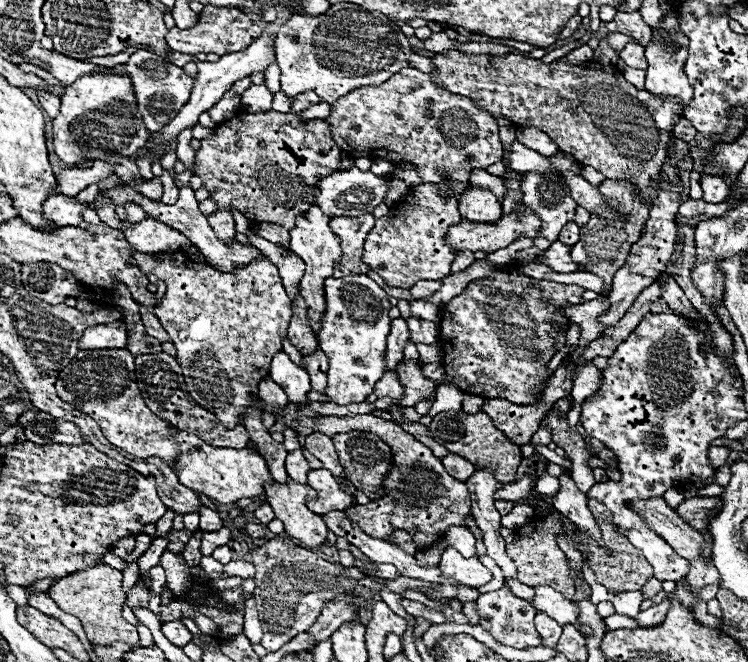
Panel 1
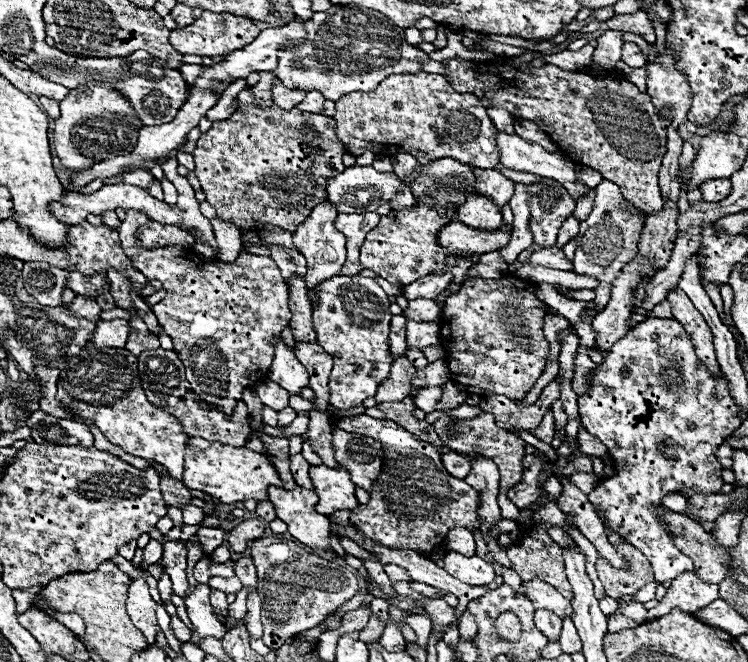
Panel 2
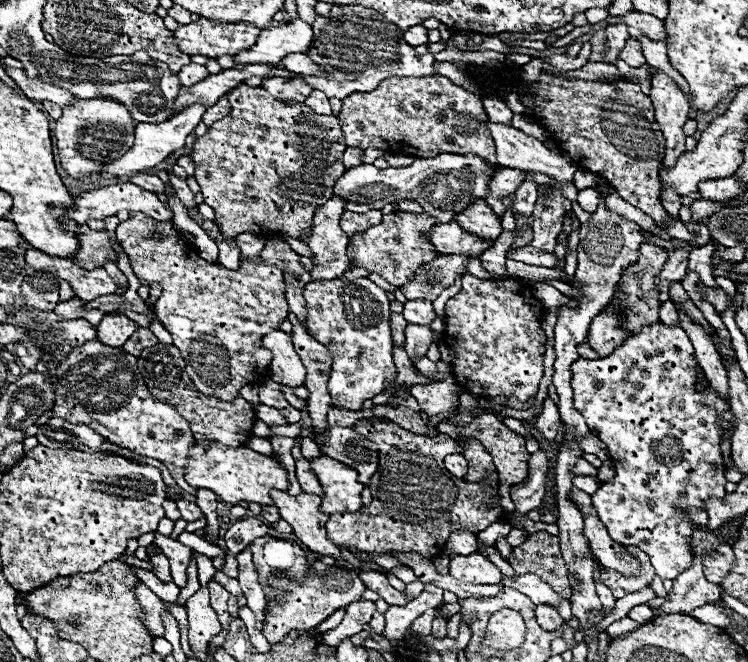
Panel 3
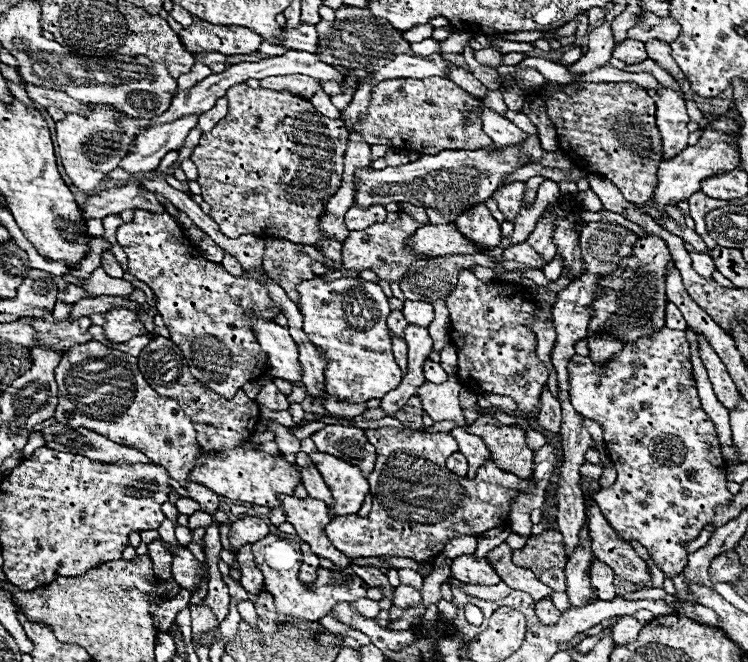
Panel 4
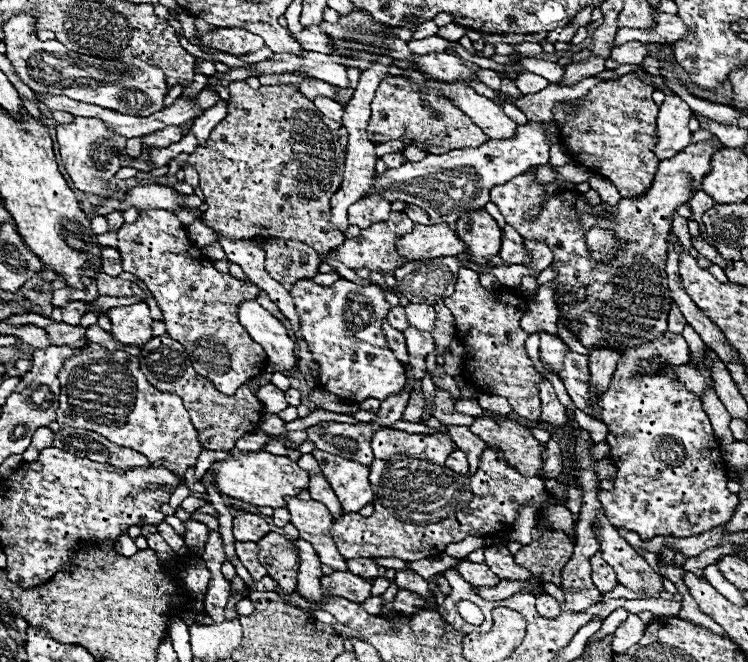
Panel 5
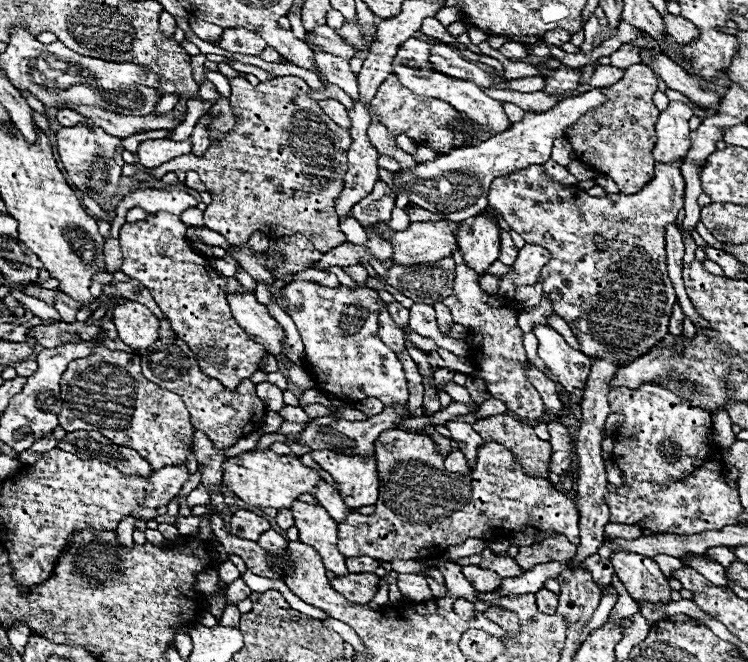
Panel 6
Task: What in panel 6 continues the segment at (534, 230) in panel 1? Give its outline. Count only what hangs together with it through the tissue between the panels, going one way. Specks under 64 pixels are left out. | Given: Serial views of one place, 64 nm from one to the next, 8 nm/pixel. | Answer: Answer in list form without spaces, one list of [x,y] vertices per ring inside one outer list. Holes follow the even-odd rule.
[[[446,220],[412,222],[404,232],[390,232],[384,222],[376,226],[394,246],[394,264],[414,266],[422,262],[436,262],[438,258],[452,256],[458,250],[456,236]]]

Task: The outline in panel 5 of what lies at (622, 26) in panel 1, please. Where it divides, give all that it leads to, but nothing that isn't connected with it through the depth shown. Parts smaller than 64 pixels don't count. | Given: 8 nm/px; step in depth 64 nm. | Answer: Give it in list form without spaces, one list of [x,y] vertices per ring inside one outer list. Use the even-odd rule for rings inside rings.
[[[654,14],[654,26],[650,28],[620,28],[616,34],[616,44],[620,46],[622,42],[628,40],[638,40],[638,42],[658,42],[658,44],[672,44],[676,40],[682,40],[688,30],[686,24],[672,14]]]

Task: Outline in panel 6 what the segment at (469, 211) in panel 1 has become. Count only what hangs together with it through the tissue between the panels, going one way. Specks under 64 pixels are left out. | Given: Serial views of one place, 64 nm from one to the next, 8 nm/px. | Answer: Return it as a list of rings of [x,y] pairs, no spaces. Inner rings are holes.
[[[482,214],[460,222],[456,240],[464,262],[478,274],[486,274],[500,254],[500,228]]]

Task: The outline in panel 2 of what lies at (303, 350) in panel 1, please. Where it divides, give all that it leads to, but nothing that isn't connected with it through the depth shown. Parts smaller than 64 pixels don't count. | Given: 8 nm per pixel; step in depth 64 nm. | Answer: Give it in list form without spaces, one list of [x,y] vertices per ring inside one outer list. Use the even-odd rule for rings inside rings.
[[[294,276],[290,280],[290,310],[292,310],[292,336],[296,342],[306,342],[314,344],[316,342],[316,332],[312,324],[312,304],[306,296],[306,282],[302,276]]]

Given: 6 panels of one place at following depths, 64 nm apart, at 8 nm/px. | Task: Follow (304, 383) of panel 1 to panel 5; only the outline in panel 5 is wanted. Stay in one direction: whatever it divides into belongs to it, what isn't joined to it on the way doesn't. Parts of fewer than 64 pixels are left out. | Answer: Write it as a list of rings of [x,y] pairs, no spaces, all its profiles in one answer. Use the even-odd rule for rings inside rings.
[[[258,302],[240,304],[238,318],[254,342],[264,348],[268,360],[274,364],[274,372],[290,376],[290,372],[296,370],[296,356],[294,342],[290,340],[284,324],[266,312]]]

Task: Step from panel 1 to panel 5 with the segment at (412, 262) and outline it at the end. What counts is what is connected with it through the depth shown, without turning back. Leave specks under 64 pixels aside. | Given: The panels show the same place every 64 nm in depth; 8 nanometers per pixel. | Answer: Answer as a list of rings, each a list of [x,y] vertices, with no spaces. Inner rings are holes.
[[[390,212],[390,218],[386,222],[378,222],[372,224],[370,228],[360,230],[360,234],[356,238],[346,238],[346,242],[342,246],[338,246],[334,252],[330,252],[330,258],[340,260],[342,264],[346,264],[352,270],[358,268],[370,268],[372,272],[386,272],[390,276],[394,276],[394,270],[406,264],[406,258],[398,254],[396,250],[396,242],[400,236],[408,234],[410,230],[414,230],[414,222],[404,214],[404,212]]]

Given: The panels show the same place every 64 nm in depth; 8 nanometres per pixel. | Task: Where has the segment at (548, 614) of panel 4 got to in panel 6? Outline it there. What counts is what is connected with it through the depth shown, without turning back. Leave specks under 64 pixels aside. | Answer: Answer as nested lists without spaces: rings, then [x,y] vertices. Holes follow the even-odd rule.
[[[542,588],[536,592],[536,604],[538,604],[538,610],[542,614],[556,614],[556,608],[558,608],[558,596],[552,594],[550,590]]]

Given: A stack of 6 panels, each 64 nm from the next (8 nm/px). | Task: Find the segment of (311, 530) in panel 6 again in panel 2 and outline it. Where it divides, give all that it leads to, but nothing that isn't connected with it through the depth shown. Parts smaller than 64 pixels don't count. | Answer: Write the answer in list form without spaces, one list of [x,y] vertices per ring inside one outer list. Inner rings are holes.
[[[270,486],[268,500],[276,508],[276,516],[288,524],[288,532],[302,544],[312,550],[328,552],[330,550],[330,520],[324,514],[314,512],[318,496],[306,488],[276,488]]]

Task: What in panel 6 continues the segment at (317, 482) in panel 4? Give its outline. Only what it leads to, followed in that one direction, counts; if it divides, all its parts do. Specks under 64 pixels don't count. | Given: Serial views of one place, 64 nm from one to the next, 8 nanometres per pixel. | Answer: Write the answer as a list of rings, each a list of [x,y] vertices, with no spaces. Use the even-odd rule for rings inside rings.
[[[318,482],[316,492],[312,492],[312,496],[318,500],[320,506],[324,506],[328,510],[328,514],[336,520],[342,522],[346,514],[350,514],[350,510],[346,510],[346,504],[342,504],[340,494],[336,492],[336,488],[332,488],[328,482]]]

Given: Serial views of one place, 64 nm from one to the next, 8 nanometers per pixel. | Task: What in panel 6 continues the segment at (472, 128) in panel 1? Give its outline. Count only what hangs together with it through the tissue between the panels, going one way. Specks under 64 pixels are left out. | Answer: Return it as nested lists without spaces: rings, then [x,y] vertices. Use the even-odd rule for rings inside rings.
[[[388,76],[380,84],[380,88],[378,88],[378,92],[376,92],[374,100],[372,100],[372,108],[378,114],[380,124],[384,124],[390,134],[394,134],[394,136],[406,134],[416,144],[432,148],[438,154],[446,154],[454,146],[476,146],[478,144],[478,140],[456,144],[456,134],[454,134],[452,128],[458,128],[460,132],[464,132],[468,126],[464,122],[460,122],[460,116],[458,116],[454,106],[450,106],[450,104],[446,104],[444,100],[438,100],[438,98],[418,96],[418,94],[410,92],[406,86],[402,86],[400,80],[394,78],[394,76]]]

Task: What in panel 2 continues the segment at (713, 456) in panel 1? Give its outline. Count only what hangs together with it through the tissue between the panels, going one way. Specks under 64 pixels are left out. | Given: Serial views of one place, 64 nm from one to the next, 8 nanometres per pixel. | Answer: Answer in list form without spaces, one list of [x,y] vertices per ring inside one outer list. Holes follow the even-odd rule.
[[[722,444],[722,446],[718,446],[716,448],[716,458],[718,458],[718,462],[722,464],[722,468],[730,468],[732,466],[732,448],[730,446],[726,446],[726,444]]]

